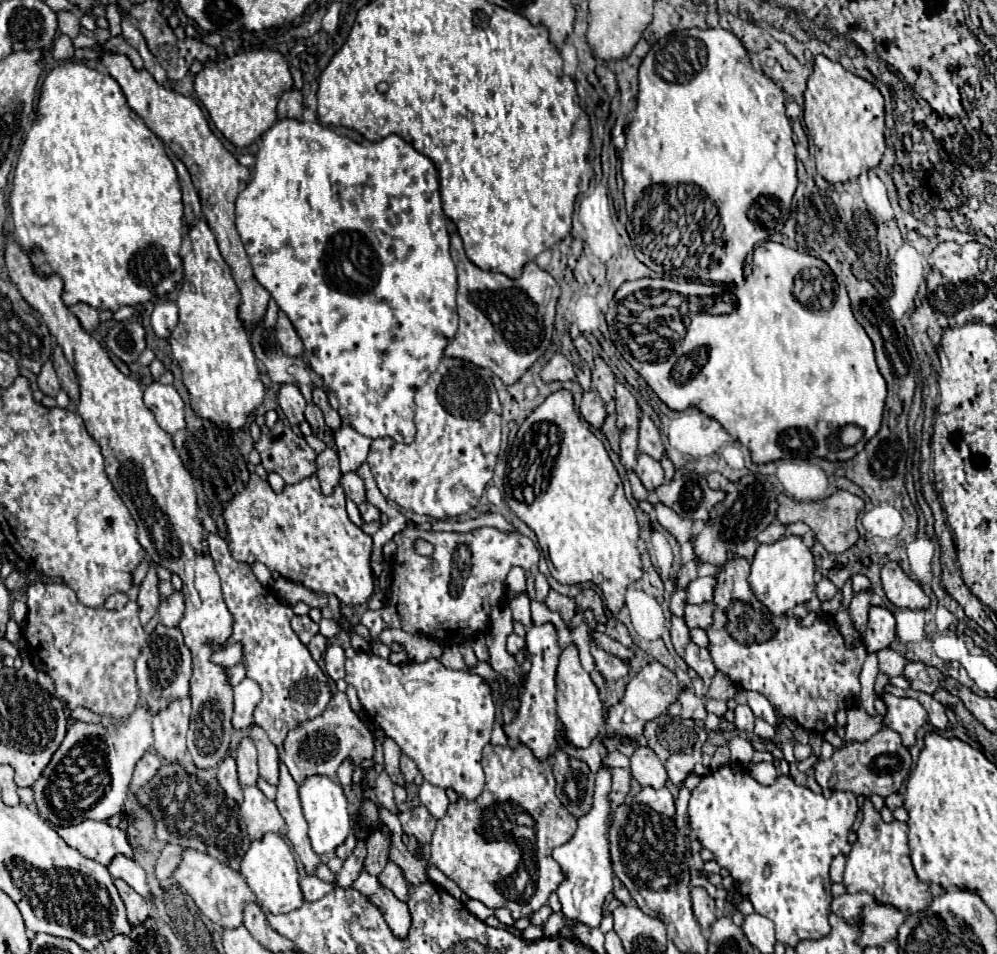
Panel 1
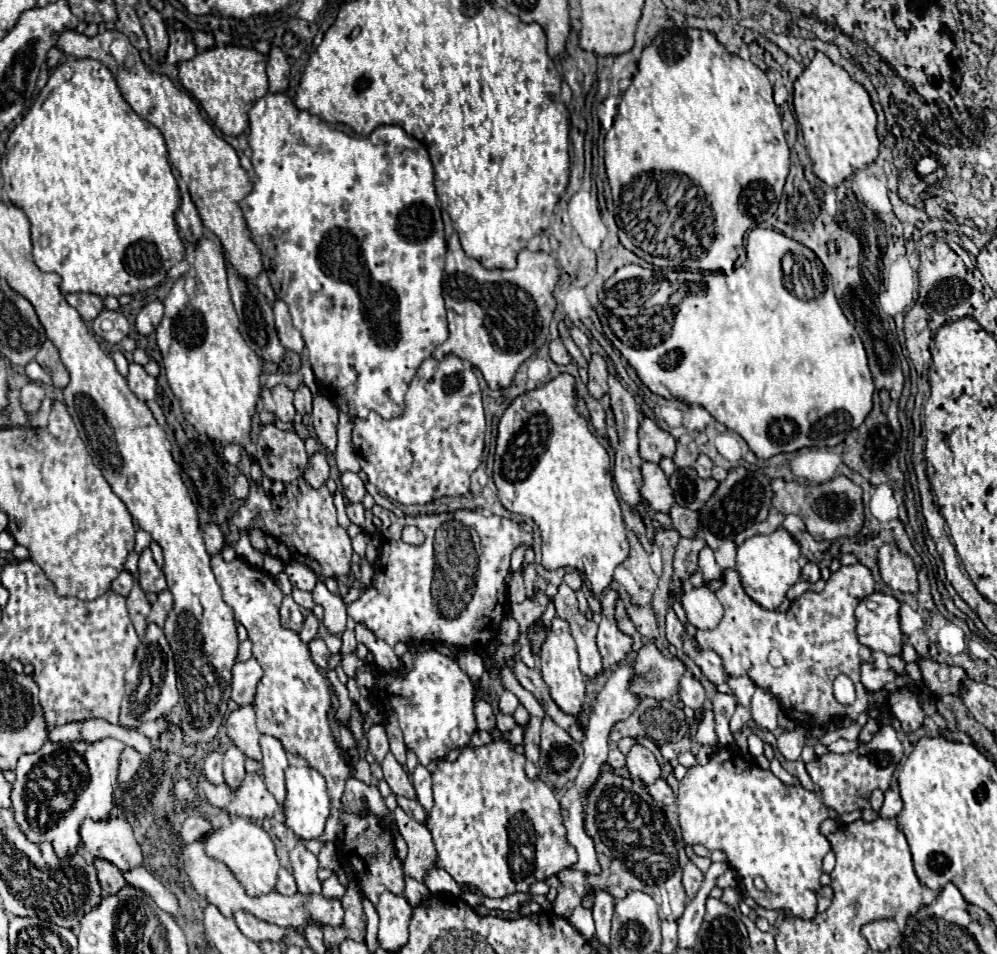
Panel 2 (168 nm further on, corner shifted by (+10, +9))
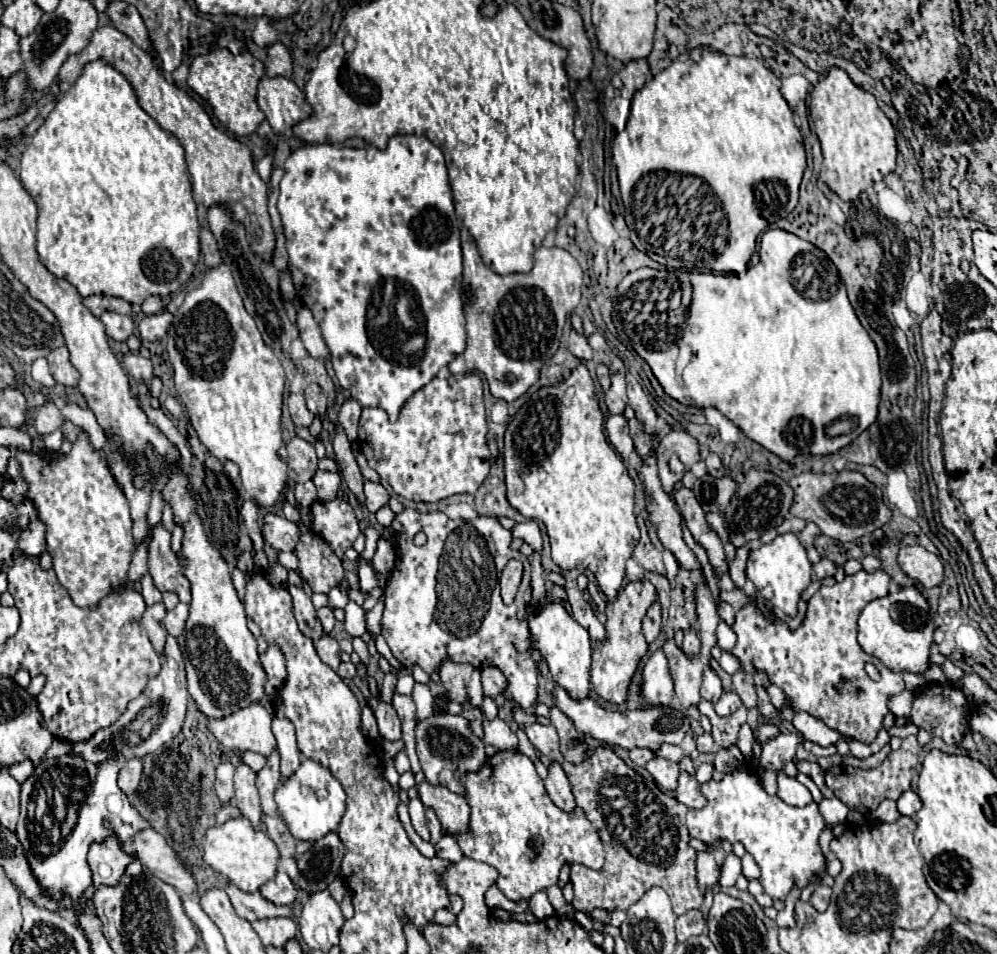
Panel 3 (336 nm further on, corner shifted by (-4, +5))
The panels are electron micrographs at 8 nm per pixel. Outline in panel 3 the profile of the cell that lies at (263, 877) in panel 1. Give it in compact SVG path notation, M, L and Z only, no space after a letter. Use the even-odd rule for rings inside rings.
M232 818L224 822L222 826L210 826L204 834L204 854L202 860L222 874L228 882L236 884L244 892L258 892L262 884L274 878L276 864L278 864L280 852L276 844L268 838L266 832L254 830L250 820L246 818Z

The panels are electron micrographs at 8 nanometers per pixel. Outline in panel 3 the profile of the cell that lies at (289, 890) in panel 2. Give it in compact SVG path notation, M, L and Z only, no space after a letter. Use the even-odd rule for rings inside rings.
M278 872L274 876L274 880L270 880L270 884L264 884L258 892L266 900L270 900L272 904L278 904L278 906L292 904L296 900L296 896L298 896L296 886L292 884L292 880L288 878L288 874L284 874L284 872Z

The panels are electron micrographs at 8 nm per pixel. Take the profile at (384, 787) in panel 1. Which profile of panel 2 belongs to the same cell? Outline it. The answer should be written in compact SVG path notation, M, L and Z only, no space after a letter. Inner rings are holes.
M372 726L368 730L368 750L374 754L376 758L376 764L382 764L384 756L388 754L388 738L386 738L386 732L384 732L384 726Z

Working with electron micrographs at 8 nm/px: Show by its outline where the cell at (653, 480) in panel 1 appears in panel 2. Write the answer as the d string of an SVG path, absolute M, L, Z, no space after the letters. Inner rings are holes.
M644 460L642 466L640 466L640 476L642 476L642 482L640 482L642 498L654 510L668 512L670 506L674 504L674 496L672 496L672 490L668 486L668 478L664 476L662 468L654 462Z

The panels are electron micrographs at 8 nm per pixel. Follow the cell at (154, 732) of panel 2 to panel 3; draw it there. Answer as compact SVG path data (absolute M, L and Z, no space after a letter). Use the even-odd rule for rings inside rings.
M254 702L222 720L210 720L210 728L218 742L228 750L250 750L268 756L276 748L270 722L272 714L260 702Z

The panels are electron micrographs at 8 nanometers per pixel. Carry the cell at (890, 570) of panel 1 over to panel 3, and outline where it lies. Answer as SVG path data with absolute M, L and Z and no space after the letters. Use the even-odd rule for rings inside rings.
M904 546L898 554L900 568L914 580L918 580L924 588L938 586L944 578L944 564L940 556L928 552L922 546Z

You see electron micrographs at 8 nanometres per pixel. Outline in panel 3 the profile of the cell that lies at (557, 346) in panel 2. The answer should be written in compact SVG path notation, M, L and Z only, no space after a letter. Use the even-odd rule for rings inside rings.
M578 332L570 334L570 352L576 358L582 358L582 360L590 360L592 358L592 348L588 344L588 338L584 334L578 334Z

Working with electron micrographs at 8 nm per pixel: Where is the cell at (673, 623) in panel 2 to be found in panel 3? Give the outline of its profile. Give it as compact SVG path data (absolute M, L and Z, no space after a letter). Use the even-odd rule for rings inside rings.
M690 628L690 630L684 634L682 652L684 652L686 656L698 656L698 654L700 654L700 638L698 638L698 632L696 632L694 628Z

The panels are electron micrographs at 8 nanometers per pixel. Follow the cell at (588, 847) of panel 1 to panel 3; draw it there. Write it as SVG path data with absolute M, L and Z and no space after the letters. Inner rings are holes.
M656 650L642 670L642 694L648 704L668 706L674 698L674 680L670 676L668 660L662 650Z

